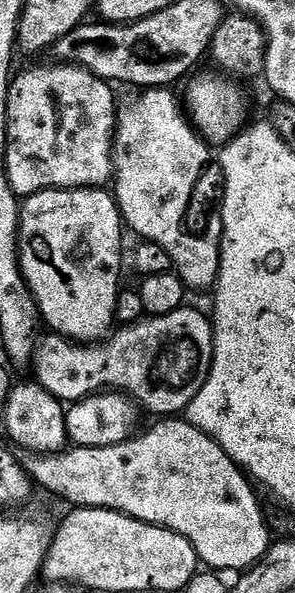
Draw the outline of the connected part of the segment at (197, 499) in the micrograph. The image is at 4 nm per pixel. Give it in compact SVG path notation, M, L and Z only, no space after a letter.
M167 417L156 423L159 424L148 435L139 433L112 447L75 445L60 451L58 455L36 455L33 451L20 450L19 463L38 486L40 483L49 494L75 503L71 505L76 508L122 511L129 517L185 537L199 554L200 564L212 572L242 573L254 567L271 548L273 534L267 528L267 519L255 496L256 488L249 482L248 476L223 452L219 443L201 433L201 429L187 422L186 418Z

